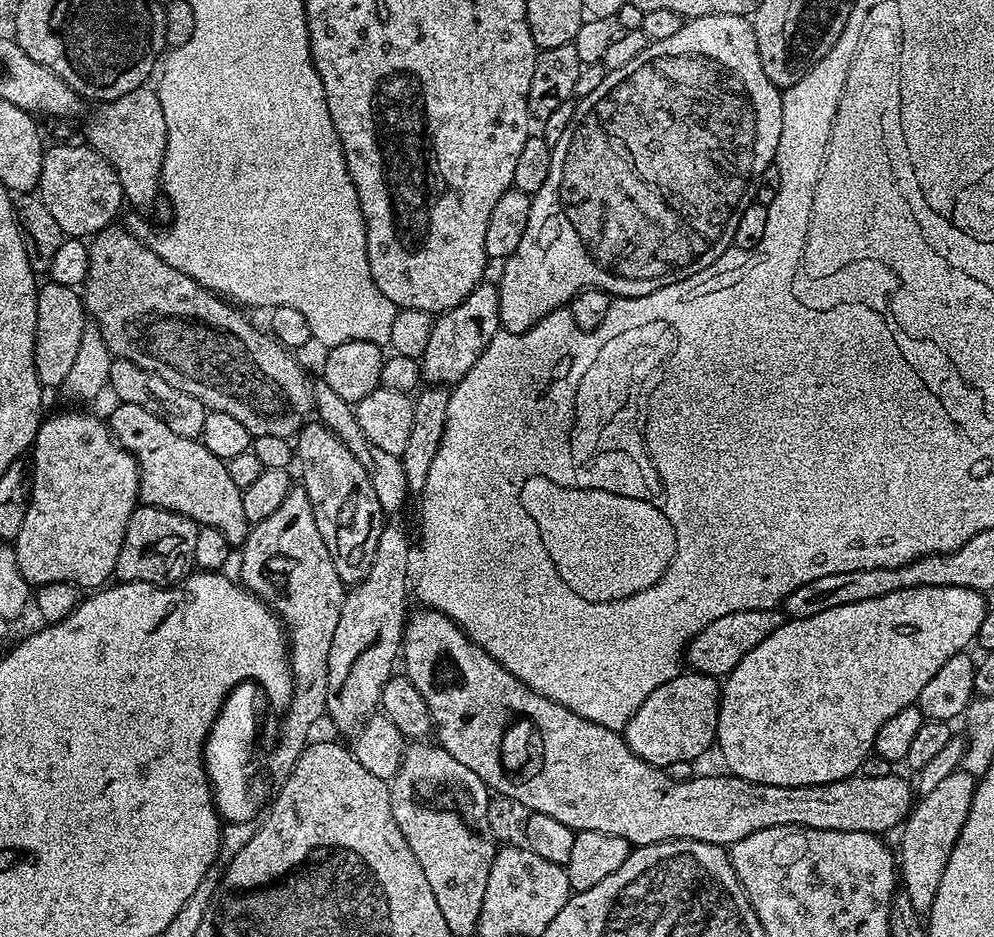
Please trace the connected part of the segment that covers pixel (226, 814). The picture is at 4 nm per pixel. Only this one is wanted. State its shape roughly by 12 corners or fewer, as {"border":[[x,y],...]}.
{"border":[[256,681],[236,684],[204,743],[221,819],[252,822],[268,792],[254,758]]}

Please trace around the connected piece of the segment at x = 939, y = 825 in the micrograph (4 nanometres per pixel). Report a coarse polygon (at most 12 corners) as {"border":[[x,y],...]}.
{"border":[[946,774],[899,833],[898,876],[915,912],[934,906],[977,777]]}

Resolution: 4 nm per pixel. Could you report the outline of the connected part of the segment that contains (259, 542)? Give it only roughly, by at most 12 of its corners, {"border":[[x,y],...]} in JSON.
{"border":[[303,486],[239,549],[286,629],[292,700],[268,756],[290,778],[325,719],[346,586]]}

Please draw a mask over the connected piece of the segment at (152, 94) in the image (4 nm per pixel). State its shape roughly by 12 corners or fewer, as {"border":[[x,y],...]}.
{"border":[[159,91],[101,103],[86,143],[112,164],[123,199],[167,221]]}

